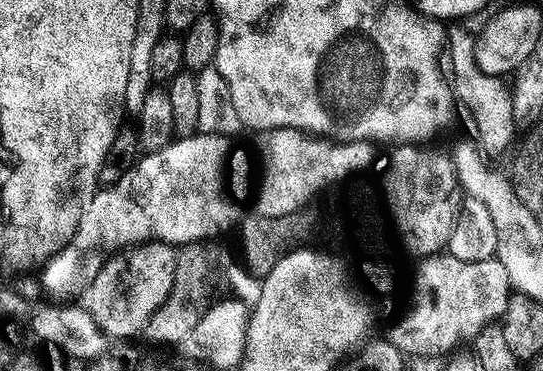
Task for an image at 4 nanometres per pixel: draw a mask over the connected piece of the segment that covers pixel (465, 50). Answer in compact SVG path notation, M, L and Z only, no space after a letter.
M454 25L446 33L446 58L448 57L448 82L453 89L457 102L470 109L472 121L476 129L476 140L479 152L487 159L496 159L502 156L506 149L515 142L514 135L518 129L518 122L512 109L511 88L498 75L484 73L475 59L475 36Z

